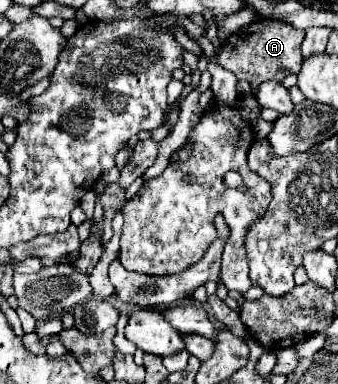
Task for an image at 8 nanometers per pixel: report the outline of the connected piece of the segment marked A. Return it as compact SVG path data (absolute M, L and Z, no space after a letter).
M260 20L260 22L242 26L240 30L232 32L226 38L226 42L222 44L218 62L222 68L230 70L238 80L246 80L252 86L260 86L262 82L268 82L268 80L282 82L288 74L300 72L302 40L304 40L304 30L298 30L298 28L290 26L288 22Z

